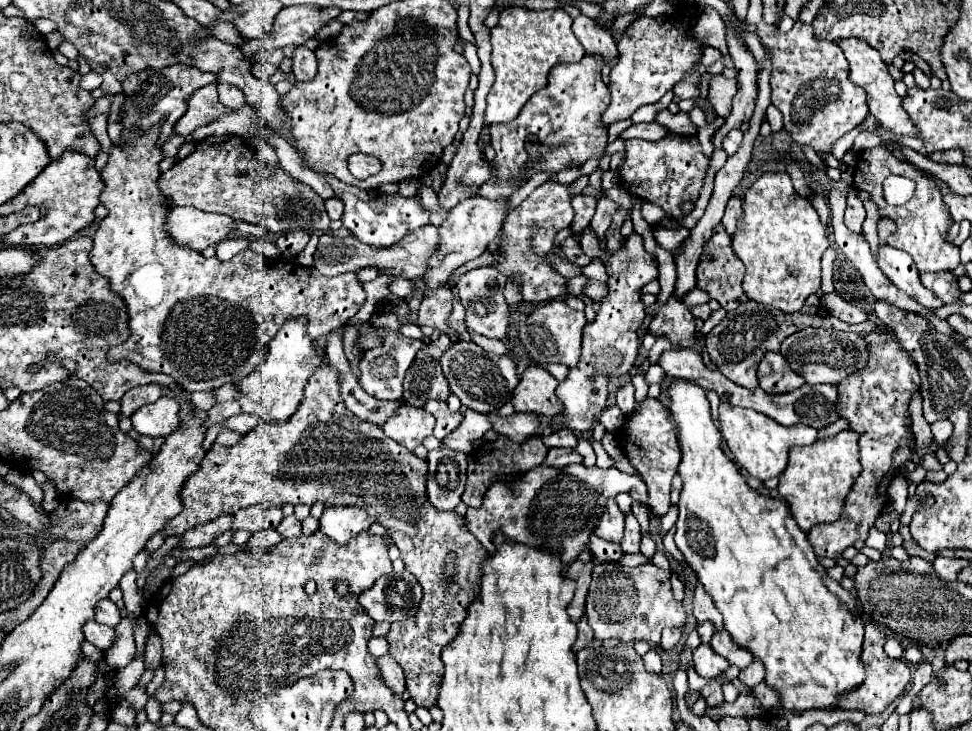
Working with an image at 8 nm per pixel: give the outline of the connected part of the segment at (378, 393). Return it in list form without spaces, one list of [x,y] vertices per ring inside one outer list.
[[[363,323],[357,327],[359,335],[367,335],[367,333],[375,333],[379,339],[381,339],[381,345],[375,347],[375,349],[367,349],[361,353],[359,357],[359,371],[361,371],[361,377],[359,377],[359,385],[375,399],[399,399],[401,393],[403,393],[403,377],[405,377],[405,371],[411,367],[415,355],[419,349],[423,349],[423,341],[421,339],[409,339],[405,335],[401,335],[399,331],[391,331],[391,329],[385,329],[385,327],[377,327],[373,323]]]

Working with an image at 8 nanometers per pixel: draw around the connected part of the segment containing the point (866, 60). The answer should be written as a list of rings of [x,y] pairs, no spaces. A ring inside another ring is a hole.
[[[849,37],[849,39],[843,39],[843,41],[835,41],[835,43],[843,49],[847,61],[849,61],[849,77],[851,77],[851,81],[865,89],[869,111],[877,117],[877,121],[881,125],[885,125],[885,129],[895,131],[897,135],[907,135],[907,131],[915,133],[915,127],[913,127],[911,119],[907,117],[907,113],[901,107],[901,97],[893,89],[893,77],[889,75],[887,65],[881,61],[879,53],[875,49],[871,49],[871,45],[867,45],[865,41],[859,41],[857,37]]]

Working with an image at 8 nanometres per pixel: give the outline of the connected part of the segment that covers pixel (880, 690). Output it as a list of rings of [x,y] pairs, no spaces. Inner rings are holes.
[[[869,621],[865,625],[865,641],[863,641],[863,665],[867,677],[863,685],[859,685],[859,689],[851,689],[851,693],[847,693],[843,701],[839,701],[839,709],[861,709],[867,713],[881,713],[893,699],[897,699],[905,691],[907,683],[911,681],[911,669],[903,659],[887,657],[887,653],[883,651],[885,641],[887,635],[883,633],[883,629],[875,621]]]

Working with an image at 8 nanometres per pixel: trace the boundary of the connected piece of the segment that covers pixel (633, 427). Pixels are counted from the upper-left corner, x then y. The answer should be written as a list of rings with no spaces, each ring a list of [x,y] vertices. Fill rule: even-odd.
[[[645,397],[641,403],[635,405],[635,411],[627,417],[625,427],[619,431],[617,435],[619,445],[625,453],[625,457],[629,459],[629,463],[641,473],[645,485],[647,485],[647,507],[651,511],[651,517],[661,519],[669,507],[669,491],[671,491],[671,479],[677,473],[677,465],[681,461],[681,451],[679,451],[679,443],[677,443],[677,435],[675,429],[669,421],[667,409],[661,405],[659,399],[653,397]]]

